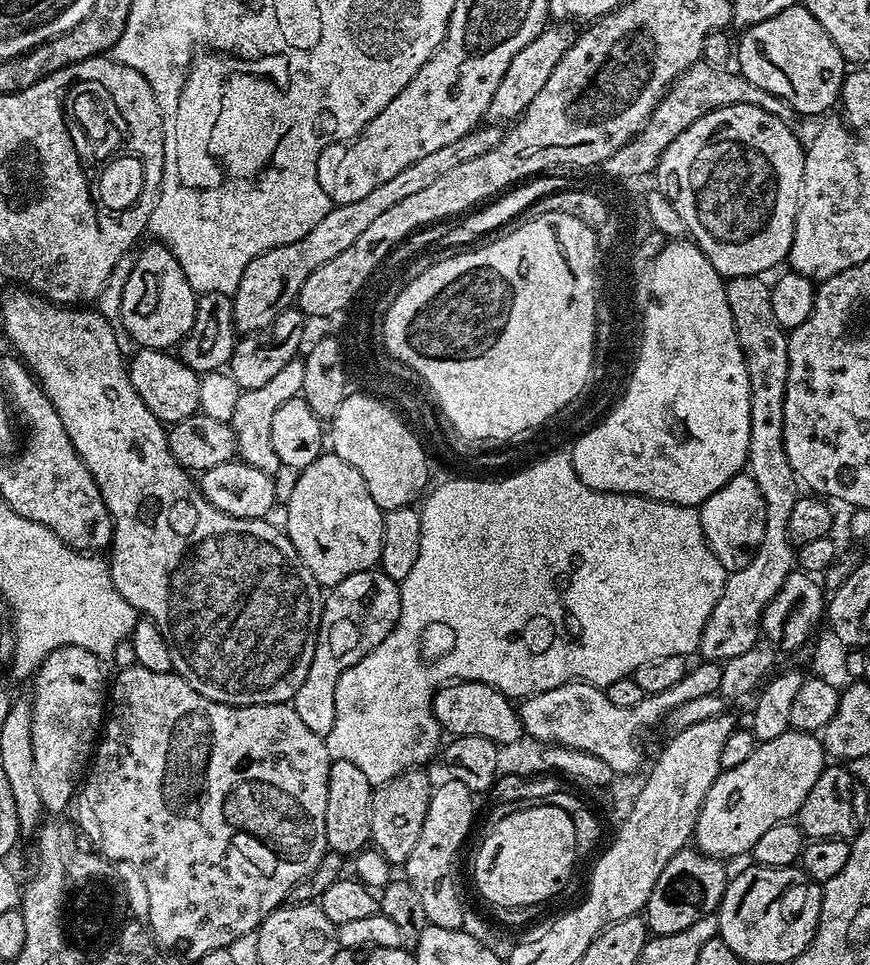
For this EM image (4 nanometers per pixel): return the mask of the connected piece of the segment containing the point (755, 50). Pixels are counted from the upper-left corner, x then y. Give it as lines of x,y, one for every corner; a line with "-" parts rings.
794,2
786,10
743,29
740,45
734,48
738,71
754,86
762,86
770,94
782,98
801,117
820,116
837,107
846,75
846,61
834,46
830,34
822,30
822,22
810,14
803,3

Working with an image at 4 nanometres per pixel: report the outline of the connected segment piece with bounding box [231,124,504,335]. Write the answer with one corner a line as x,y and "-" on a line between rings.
496,124
478,126
463,135
462,138
450,142
449,146
442,146
432,154
420,158
401,173
396,174
389,181
384,182
375,190
370,190
361,201
333,205
322,221
313,230
299,239
298,242
288,243
286,246
274,247
263,252
258,258
251,260
242,272
242,279
238,290
232,297
233,329
239,335
260,332
276,320
278,314
291,307
300,295
301,286
318,267
336,258
346,250
383,213
390,210
397,202
418,194
424,187
430,186
434,179
446,174
462,162
468,162
488,150
492,150
503,138
503,129

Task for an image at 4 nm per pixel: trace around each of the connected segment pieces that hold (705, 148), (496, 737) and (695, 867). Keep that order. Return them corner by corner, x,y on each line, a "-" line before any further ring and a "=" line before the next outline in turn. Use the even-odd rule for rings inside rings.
745,104
726,106
702,114
702,118
698,118
698,122
686,126
686,130
682,130
682,134
678,134
678,138
674,138
674,142
670,142
670,146
666,146
662,158
656,163
655,187
661,195
669,200
670,205
678,210
679,217
686,222
688,227
687,235
704,251
706,258
712,263
714,270
720,273
721,277
763,277
768,274
764,272
770,271
775,264
783,265
787,261
788,251
792,245
792,231
796,225
796,215
800,209
800,193
804,191
804,153
806,151
805,145
803,143
800,145
799,138
792,133
792,127
793,125
789,121
778,118
758,106
746,106
=
465,680
463,682
449,682
437,691
432,698
432,712
436,715
436,721
440,723
441,729
445,733
457,736
477,736
494,741
495,744
509,744
523,739
523,728
519,711
514,707
513,701
509,697
500,693
497,688
486,686
477,680
=
685,846
670,858
670,862
666,862
646,905
646,923
652,936
678,934
678,930
694,926
698,918
711,916
719,909
730,879
730,872
720,864
723,863
717,857
707,856
692,846

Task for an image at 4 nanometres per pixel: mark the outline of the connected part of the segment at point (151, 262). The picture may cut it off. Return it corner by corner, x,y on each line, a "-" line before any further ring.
151,242
139,249
133,270
122,290
121,325
140,348
172,350
194,326
198,293
190,286
182,266
169,248

